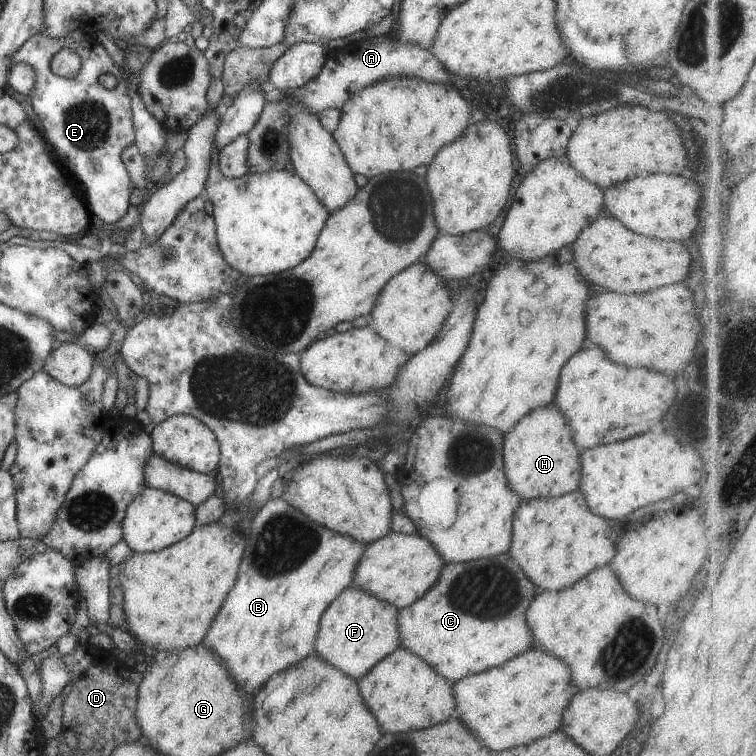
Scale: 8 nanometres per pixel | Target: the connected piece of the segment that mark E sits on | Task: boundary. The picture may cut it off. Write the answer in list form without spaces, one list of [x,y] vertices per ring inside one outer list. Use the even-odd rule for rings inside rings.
[[[35,33],[19,46],[10,58],[9,69],[11,65],[20,62],[27,63],[35,73],[35,82],[29,97],[31,98],[32,108],[37,114],[39,122],[41,122],[44,141],[53,148],[61,166],[65,166],[85,187],[85,207],[89,214],[100,218],[105,225],[110,225],[119,220],[130,205],[129,194],[134,189],[129,175],[127,175],[127,170],[119,157],[121,150],[134,142],[132,106],[124,72],[114,62],[111,62],[111,58],[103,49],[103,46],[93,39],[75,42],[67,37],[53,38],[45,36],[43,33]],[[65,47],[74,50],[77,56],[80,56],[79,72],[72,79],[54,75],[49,68],[51,57],[59,52],[59,49]],[[103,73],[112,74],[117,78],[117,86],[112,90],[103,88],[97,81],[97,77]]]

